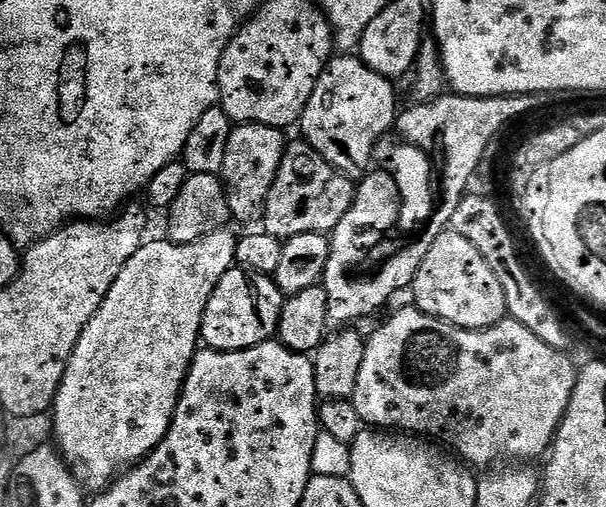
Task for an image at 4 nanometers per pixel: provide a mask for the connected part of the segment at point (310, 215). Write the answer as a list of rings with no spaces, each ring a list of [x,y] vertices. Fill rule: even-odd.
[[[290,143],[283,154],[279,174],[267,194],[263,213],[263,231],[284,242],[295,238],[295,234],[331,234],[343,214],[351,210],[355,199],[355,184],[350,177],[341,173],[323,154],[319,154],[310,144]]]

